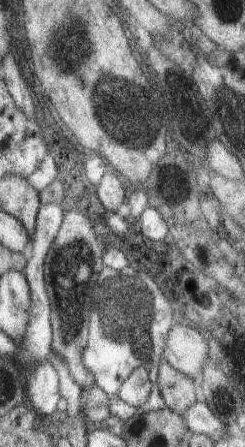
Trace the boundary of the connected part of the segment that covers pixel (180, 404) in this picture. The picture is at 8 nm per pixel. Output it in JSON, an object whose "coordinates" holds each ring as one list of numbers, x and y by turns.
{"coordinates":[[169,362,164,364,159,374,158,388,165,394,168,407,185,414,197,402,197,382]]}

